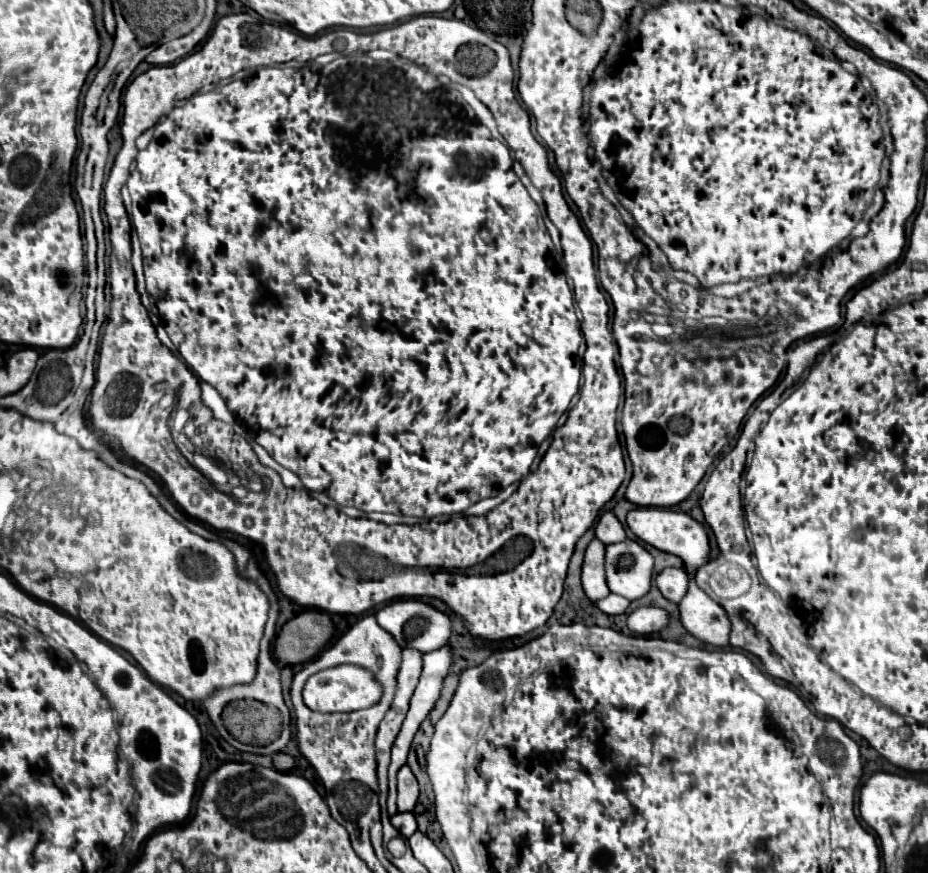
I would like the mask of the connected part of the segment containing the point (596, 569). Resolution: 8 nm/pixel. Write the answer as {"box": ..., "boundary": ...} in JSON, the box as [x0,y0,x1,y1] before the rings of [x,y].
{"box":[582,538,610,602],"boundary":[[[594,538],[590,546],[586,548],[586,558],[582,566],[582,582],[586,588],[586,596],[592,602],[598,602],[600,598],[606,598],[610,594],[606,584],[606,570],[604,570],[604,544]]]}

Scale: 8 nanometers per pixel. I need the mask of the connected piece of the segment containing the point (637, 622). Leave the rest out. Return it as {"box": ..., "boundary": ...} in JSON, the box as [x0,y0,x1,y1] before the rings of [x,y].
{"box":[628,606,670,634],"boundary":[[[648,606],[648,608],[638,608],[628,616],[628,628],[634,634],[654,634],[664,630],[670,624],[670,614],[662,608]]]}

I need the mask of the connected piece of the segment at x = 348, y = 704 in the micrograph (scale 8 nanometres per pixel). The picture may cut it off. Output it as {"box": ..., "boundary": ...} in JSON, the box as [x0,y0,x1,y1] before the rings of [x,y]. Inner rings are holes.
{"box":[304,664,382,712],"boundary":[[[340,664],[334,668],[326,668],[316,672],[304,686],[304,704],[316,712],[354,712],[360,708],[374,706],[382,698],[382,684],[378,678],[356,664]]]}

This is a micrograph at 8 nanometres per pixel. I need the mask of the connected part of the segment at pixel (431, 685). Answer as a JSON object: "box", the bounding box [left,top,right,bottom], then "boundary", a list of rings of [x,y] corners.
{"box":[388,644,452,816],"boundary":[[[446,644],[446,646],[442,646],[442,648],[434,650],[434,652],[424,654],[424,658],[422,658],[422,660],[424,660],[424,668],[422,668],[420,682],[418,682],[418,686],[416,686],[416,690],[414,690],[414,696],[412,696],[412,700],[410,700],[410,710],[408,710],[408,714],[406,714],[406,720],[404,720],[404,724],[402,724],[402,730],[400,730],[400,734],[398,734],[398,738],[396,738],[394,746],[392,746],[392,762],[390,762],[390,768],[388,768],[388,780],[390,780],[388,814],[390,814],[390,816],[398,812],[398,810],[396,810],[396,772],[400,770],[400,766],[404,766],[404,764],[406,764],[406,756],[408,756],[408,750],[410,750],[410,744],[412,744],[414,734],[418,732],[420,724],[426,720],[426,716],[428,716],[428,714],[430,714],[430,710],[434,708],[436,700],[440,698],[444,678],[446,678],[446,674],[448,674],[450,666],[452,666],[452,648]]]}

